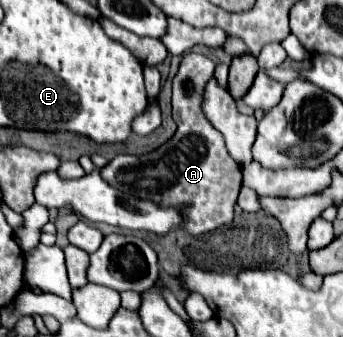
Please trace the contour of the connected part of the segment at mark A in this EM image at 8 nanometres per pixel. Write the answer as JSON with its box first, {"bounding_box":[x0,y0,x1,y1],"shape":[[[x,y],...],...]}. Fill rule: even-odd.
{"bounding_box":[100,53,242,235],"shape":[[[200,53],[184,55],[172,79],[172,113],[178,125],[174,137],[144,155],[120,153],[100,169],[104,181],[128,195],[152,199],[152,203],[160,203],[162,207],[180,207],[180,211],[184,211],[184,205],[190,205],[186,217],[188,225],[182,227],[188,235],[208,233],[232,223],[234,203],[242,187],[240,165],[230,157],[224,137],[212,127],[202,111],[204,87],[214,75],[214,67],[216,65]]]}

